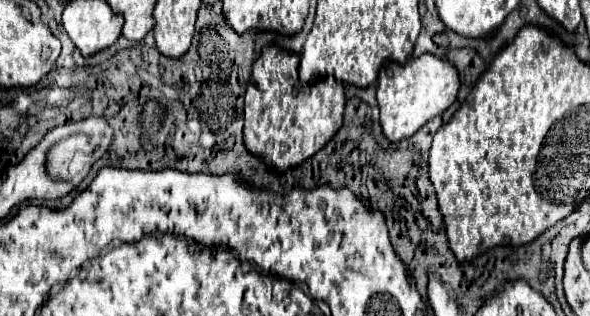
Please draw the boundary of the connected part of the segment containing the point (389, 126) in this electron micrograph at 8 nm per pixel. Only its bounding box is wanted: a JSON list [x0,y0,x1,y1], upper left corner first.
[377,55,459,141]

